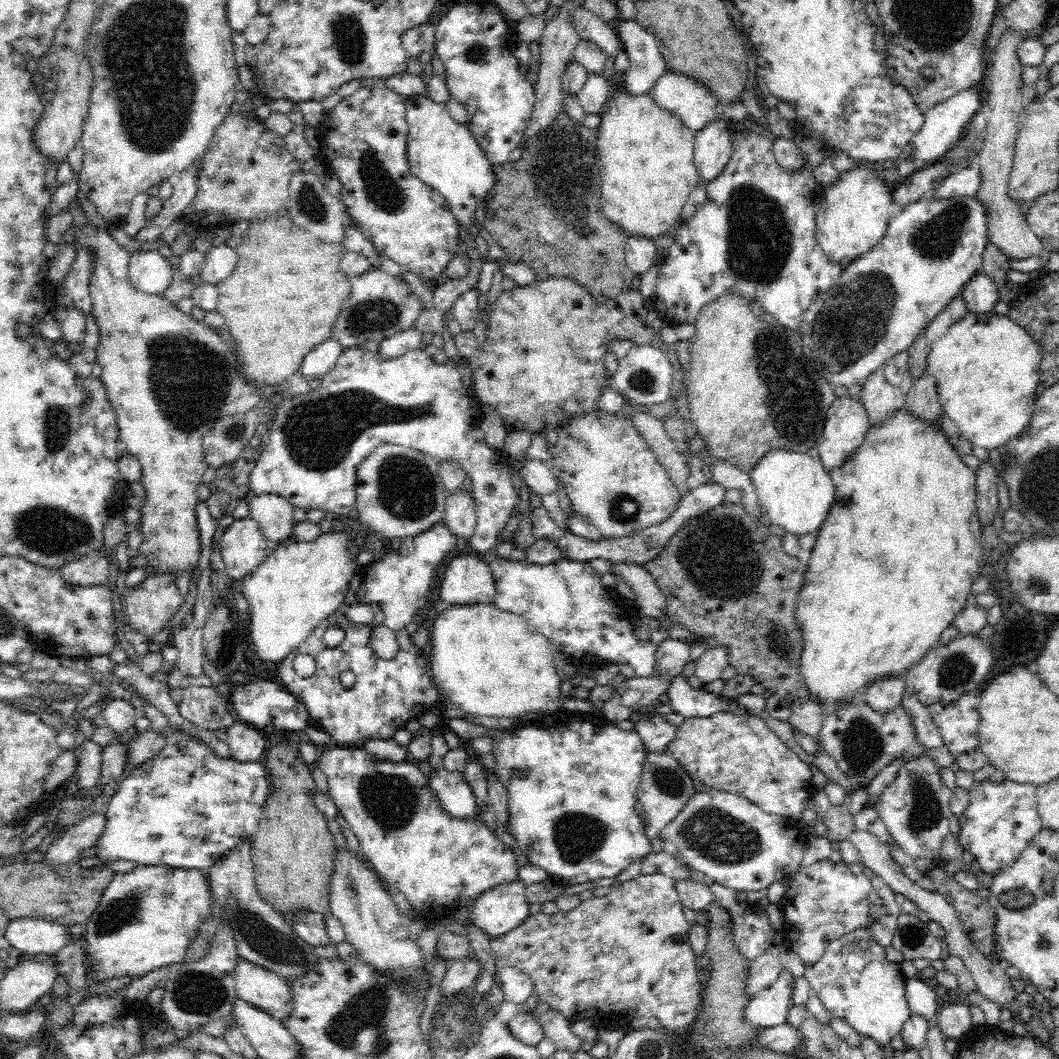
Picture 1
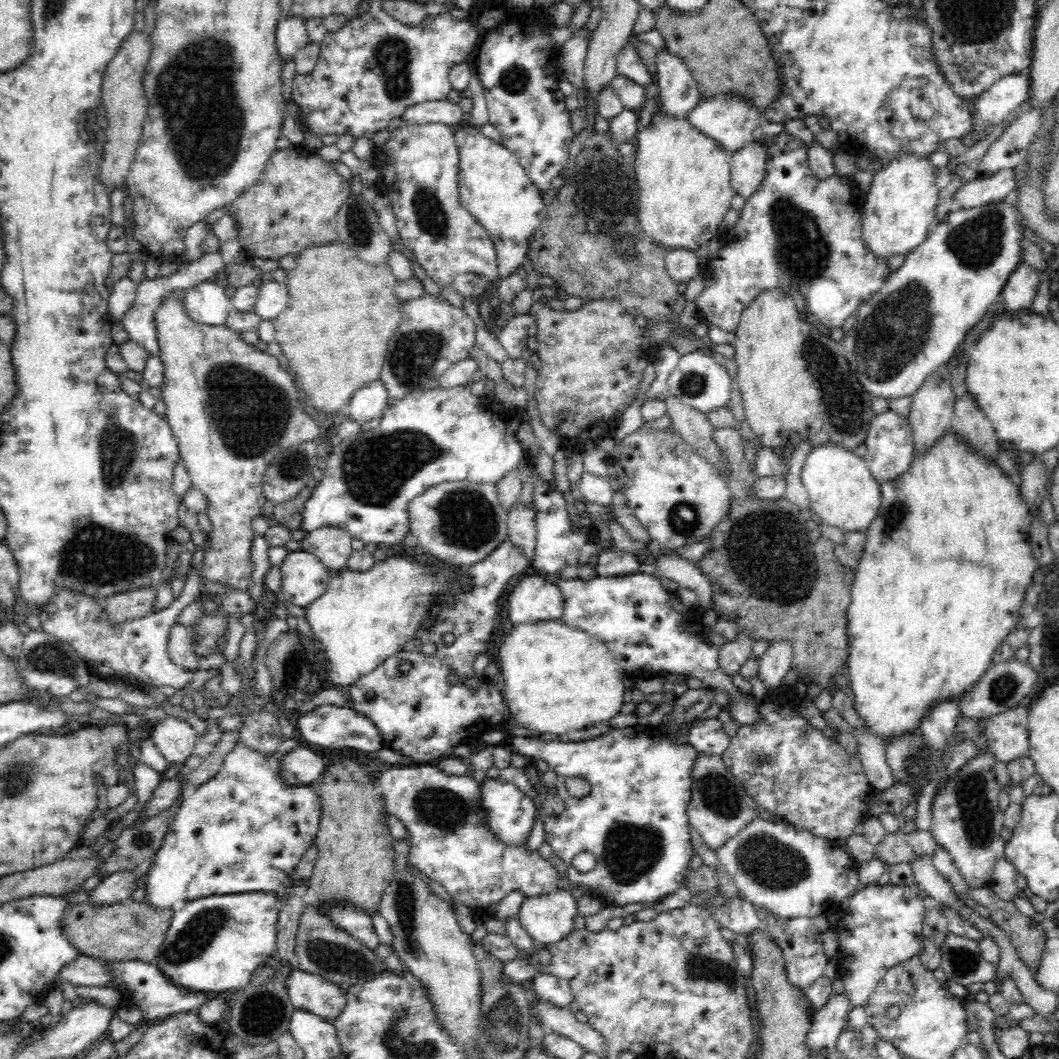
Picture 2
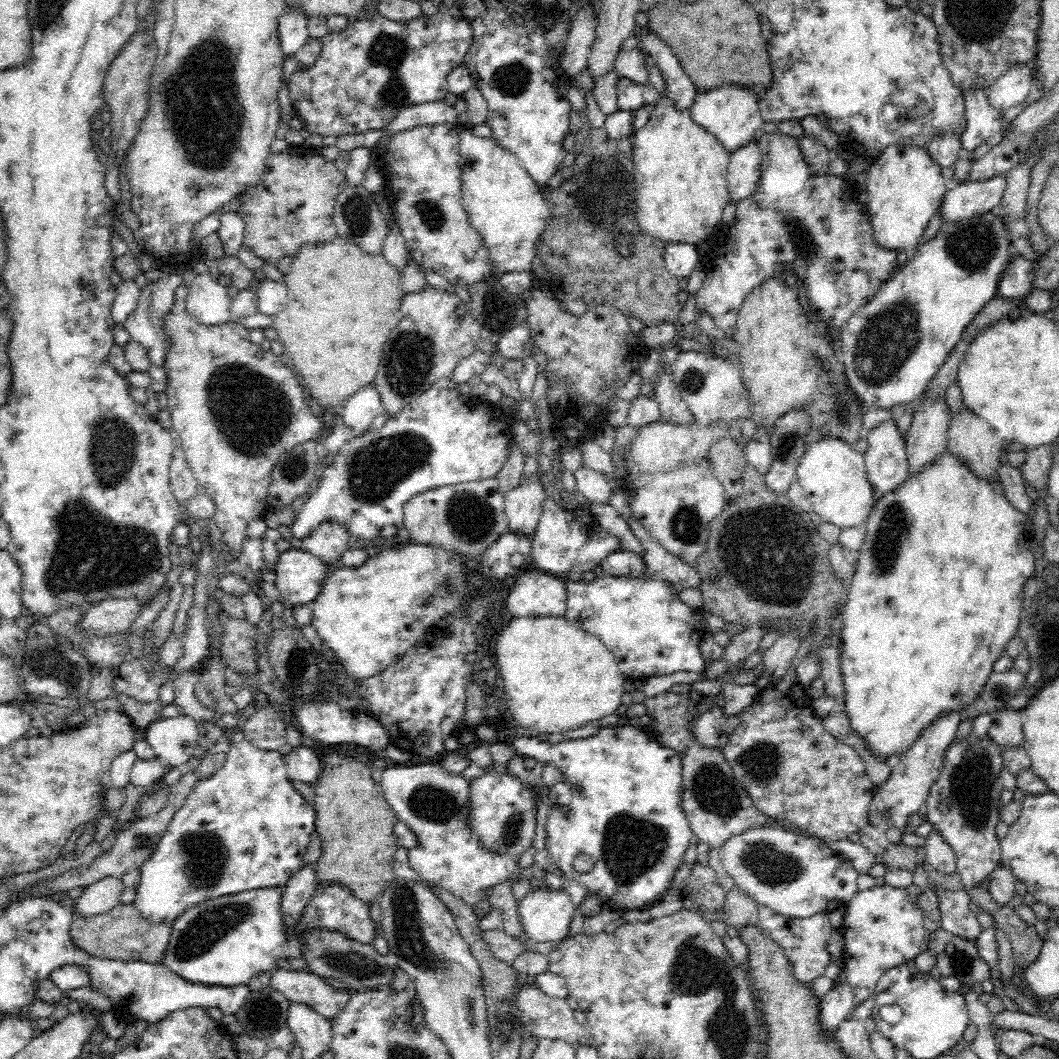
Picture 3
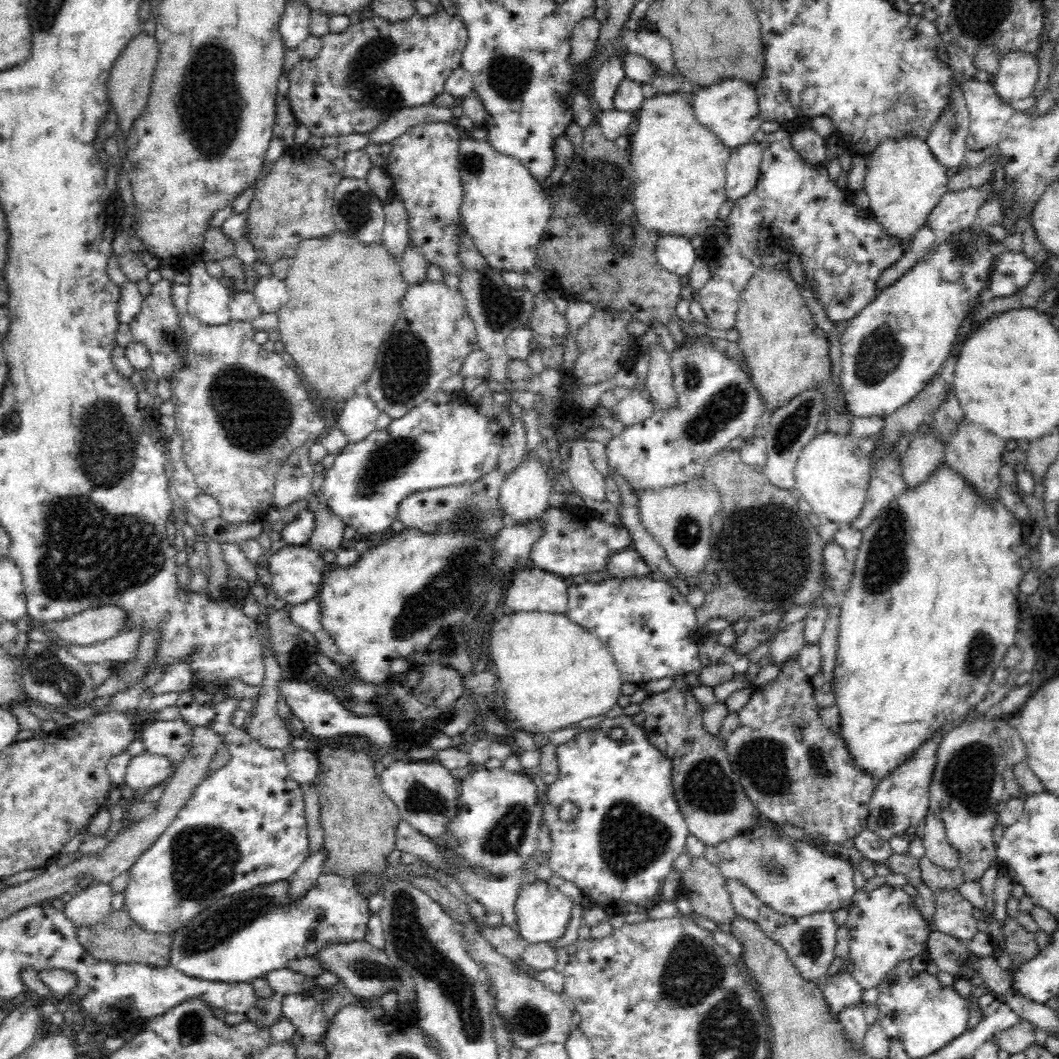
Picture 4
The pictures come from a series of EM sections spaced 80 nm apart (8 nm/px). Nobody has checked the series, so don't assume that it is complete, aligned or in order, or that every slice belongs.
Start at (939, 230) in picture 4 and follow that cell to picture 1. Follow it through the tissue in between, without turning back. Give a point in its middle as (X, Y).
(965, 182)

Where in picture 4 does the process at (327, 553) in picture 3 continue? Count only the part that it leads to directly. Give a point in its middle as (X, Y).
(329, 532)

